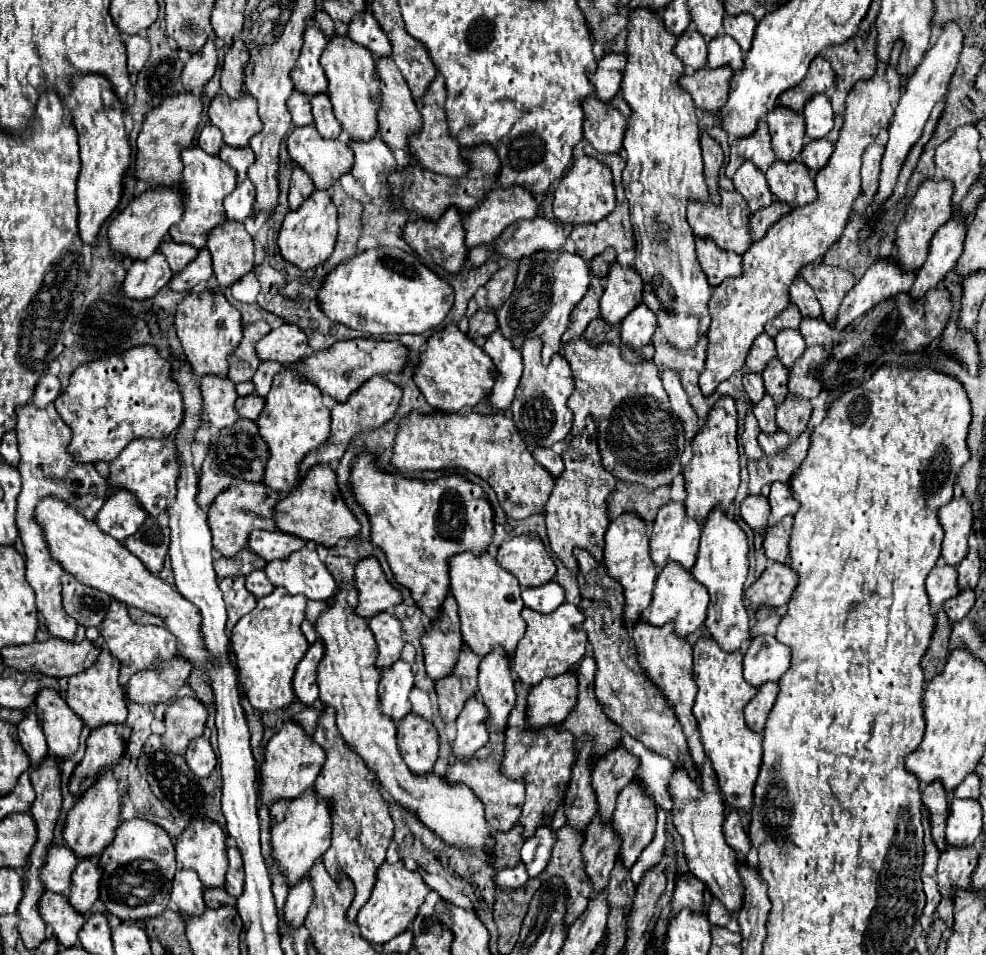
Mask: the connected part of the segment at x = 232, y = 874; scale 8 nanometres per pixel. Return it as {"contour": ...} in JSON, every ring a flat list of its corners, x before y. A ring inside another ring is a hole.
{"contour":[[233,839,227,841,227,857,229,857,229,871,227,871,225,891,229,891,229,895,233,895,233,897,241,897,245,873,243,873,241,851,237,851,237,845,233,843]]}

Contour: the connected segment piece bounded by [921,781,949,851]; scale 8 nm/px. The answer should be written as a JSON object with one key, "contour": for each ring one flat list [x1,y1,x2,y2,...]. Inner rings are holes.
{"contour":[[939,781,929,783,923,791,923,803,931,813,931,835,935,845,943,851,945,849,945,821,949,815,949,801,947,801,947,791,941,787]]}

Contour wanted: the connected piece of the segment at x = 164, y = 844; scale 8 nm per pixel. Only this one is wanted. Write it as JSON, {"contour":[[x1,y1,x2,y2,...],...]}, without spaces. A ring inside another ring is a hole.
{"contour":[[143,819,123,821,117,827,117,835,99,857,103,867,101,877,101,901,107,911,117,915,121,921,141,921,163,915,169,905,173,877,177,871,175,863,175,841,159,825]]}

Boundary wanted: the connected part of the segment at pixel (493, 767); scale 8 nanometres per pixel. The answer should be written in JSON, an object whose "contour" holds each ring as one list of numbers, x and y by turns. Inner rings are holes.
{"contour":[[489,743,481,751,477,751,471,763,461,763,459,759,453,759,453,765,447,771,445,779,451,783,463,783,471,787,485,805,485,819,491,825,491,829,505,833,513,829,521,817,521,809,525,803,525,781,505,777,501,773,501,761,503,761,503,745]]}

